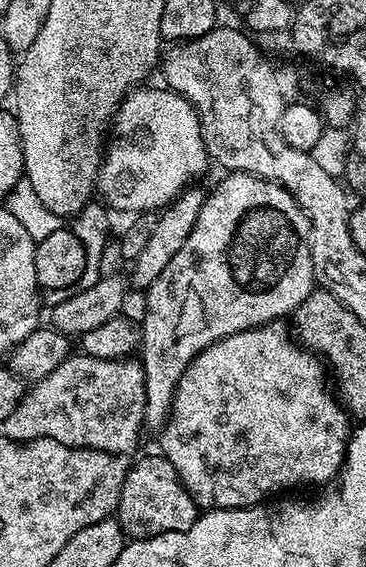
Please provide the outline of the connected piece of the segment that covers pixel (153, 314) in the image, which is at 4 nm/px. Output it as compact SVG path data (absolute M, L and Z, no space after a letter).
M234 171L224 176L226 179L218 185L212 192L206 194L203 209L199 211L199 221L195 221L195 229L183 241L183 249L171 257L167 269L155 277L155 281L144 292L145 295L145 320L140 320L141 345L139 348L139 362L141 368L145 370L145 421L146 428L160 428L169 417L169 410L173 404L173 390L177 388L179 377L187 369L187 365L203 349L207 349L215 341L219 341L228 335L234 335L240 331L245 331L248 327L262 327L264 323L284 320L292 316L296 307L303 305L307 297L315 290L315 280L313 277L313 266L311 265L311 249L309 248L309 218L305 216L305 211L295 201L295 197L287 189L283 189L277 183L272 183L266 179L260 179L258 175L249 175L245 171Z

